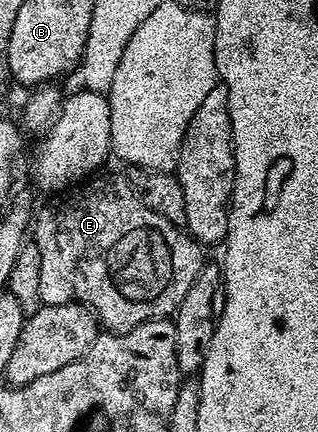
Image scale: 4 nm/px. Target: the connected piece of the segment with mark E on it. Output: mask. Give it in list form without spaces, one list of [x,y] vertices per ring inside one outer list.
[[[97,175],[95,178],[81,183],[78,190],[76,190],[80,192],[73,191],[71,194],[68,194],[73,194],[73,196],[66,197],[57,208],[42,209],[40,217],[37,220],[35,217],[34,220],[34,242],[38,246],[38,254],[42,254],[42,274],[40,275],[41,301],[44,304],[70,304],[73,302],[85,304],[87,308],[91,308],[95,312],[97,321],[109,333],[115,334],[117,332],[134,330],[136,326],[145,324],[147,320],[162,320],[171,317],[182,302],[182,298],[186,298],[186,290],[190,290],[190,286],[194,286],[194,278],[198,278],[198,274],[204,269],[206,257],[204,257],[205,249],[197,241],[193,240],[191,235],[181,225],[171,224],[169,220],[162,218],[162,214],[150,210],[150,206],[143,204],[140,197],[136,195],[136,189],[132,187],[125,177],[123,180],[120,176],[104,175]]]

